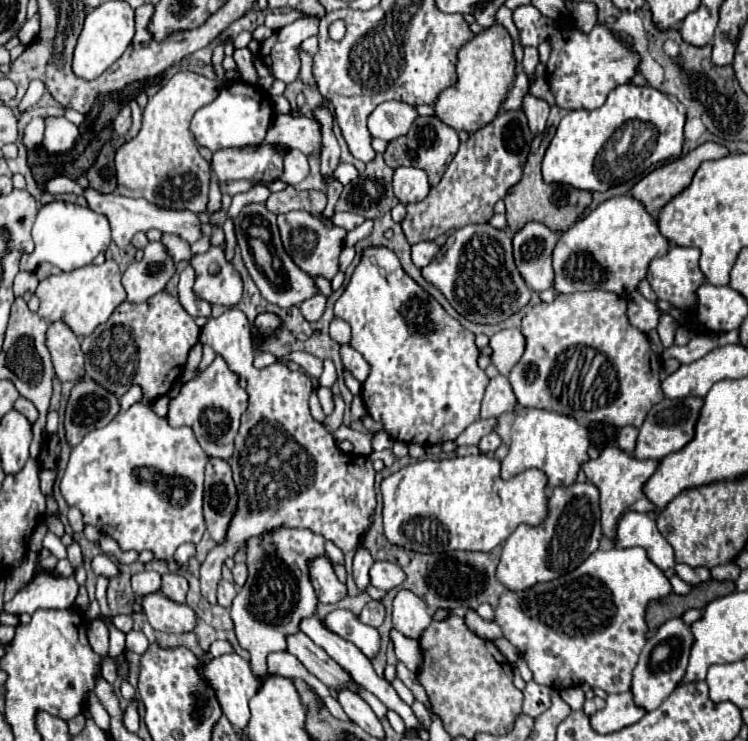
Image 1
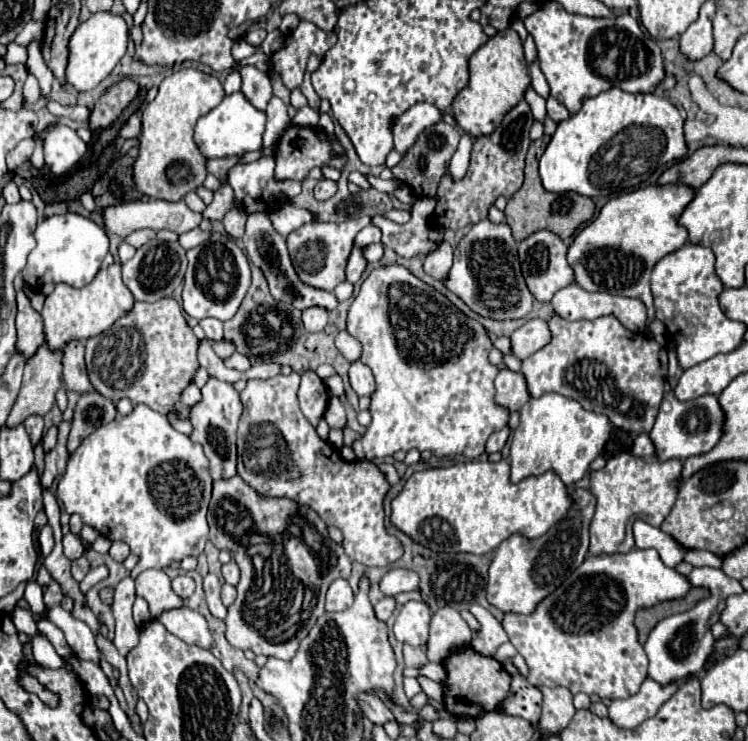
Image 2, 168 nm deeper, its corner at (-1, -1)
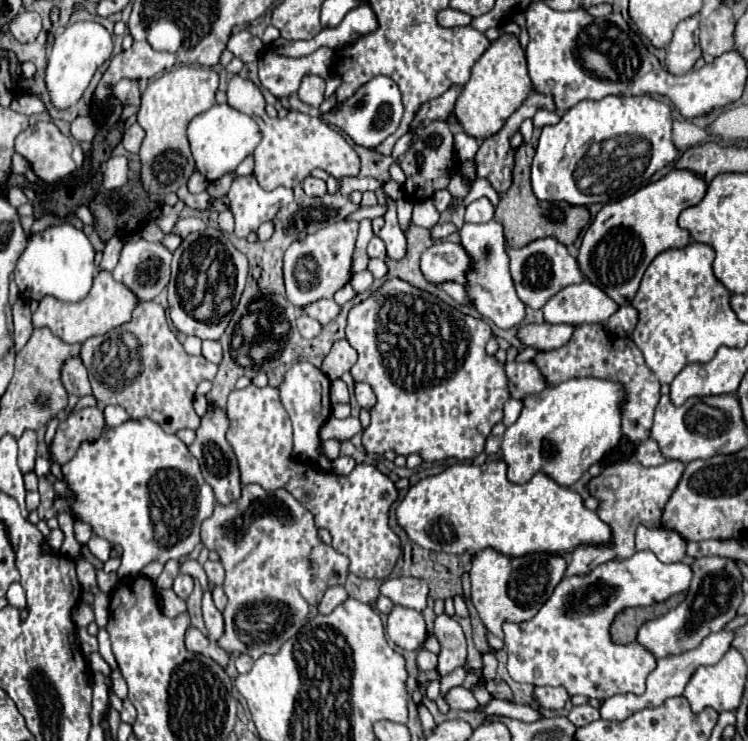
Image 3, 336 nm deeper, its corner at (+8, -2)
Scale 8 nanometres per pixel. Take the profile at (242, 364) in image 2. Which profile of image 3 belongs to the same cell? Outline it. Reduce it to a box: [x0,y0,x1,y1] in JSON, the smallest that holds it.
[80,302,218,434]

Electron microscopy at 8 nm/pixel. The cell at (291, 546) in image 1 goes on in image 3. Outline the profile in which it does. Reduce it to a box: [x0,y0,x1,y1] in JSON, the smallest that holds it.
[202,484,348,660]

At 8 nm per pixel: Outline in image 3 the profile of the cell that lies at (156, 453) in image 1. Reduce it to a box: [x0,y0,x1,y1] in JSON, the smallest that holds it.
[62,418,216,578]

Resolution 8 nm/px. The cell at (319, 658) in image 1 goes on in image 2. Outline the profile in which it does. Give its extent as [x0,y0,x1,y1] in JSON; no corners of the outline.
[357,691,393,725]

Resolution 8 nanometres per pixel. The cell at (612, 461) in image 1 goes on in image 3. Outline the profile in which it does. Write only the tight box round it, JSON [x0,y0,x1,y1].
[566,460,684,576]

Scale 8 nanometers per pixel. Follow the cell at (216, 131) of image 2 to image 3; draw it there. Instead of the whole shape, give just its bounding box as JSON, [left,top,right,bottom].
[188,104,260,182]

